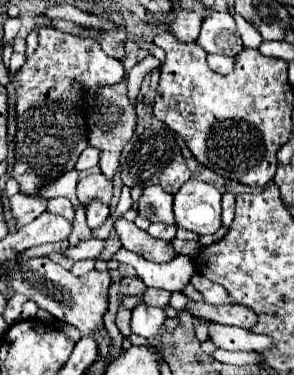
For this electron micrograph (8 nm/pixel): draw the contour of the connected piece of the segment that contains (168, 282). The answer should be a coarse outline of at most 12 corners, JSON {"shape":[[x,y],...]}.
{"shape":[[126,251],[114,255],[128,263],[148,287],[180,291],[190,281],[190,257],[150,263]]}

